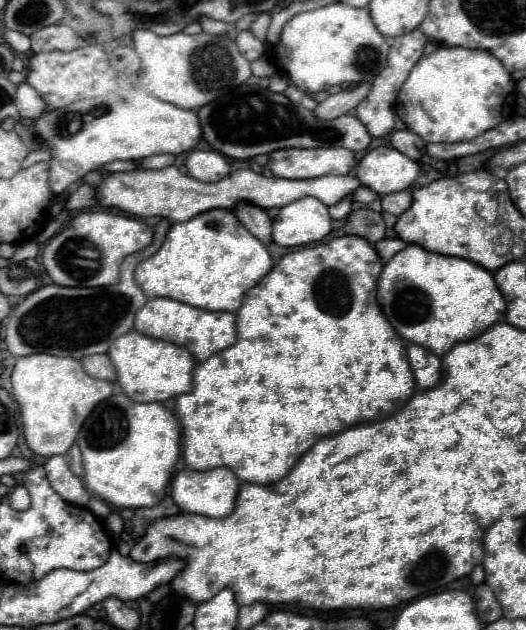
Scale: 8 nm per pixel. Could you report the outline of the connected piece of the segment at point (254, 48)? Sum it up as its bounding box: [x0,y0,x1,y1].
[236,30,266,62]

